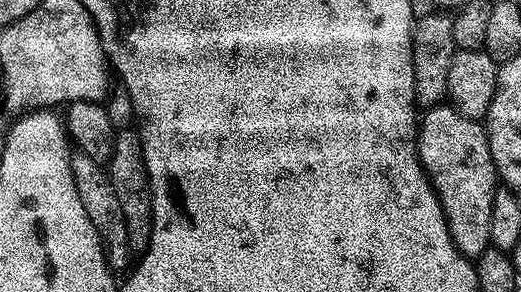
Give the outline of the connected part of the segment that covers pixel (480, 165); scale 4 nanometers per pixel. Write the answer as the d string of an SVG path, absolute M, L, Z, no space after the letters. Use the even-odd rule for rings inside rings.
M449 104L435 105L421 114L418 126L418 158L422 169L430 179L430 186L442 204L442 210L448 223L448 231L456 247L465 257L476 259L481 253L491 248L490 228L492 227L492 199L494 192L500 188L498 169L492 159L490 141L482 121L473 121L460 115Z

